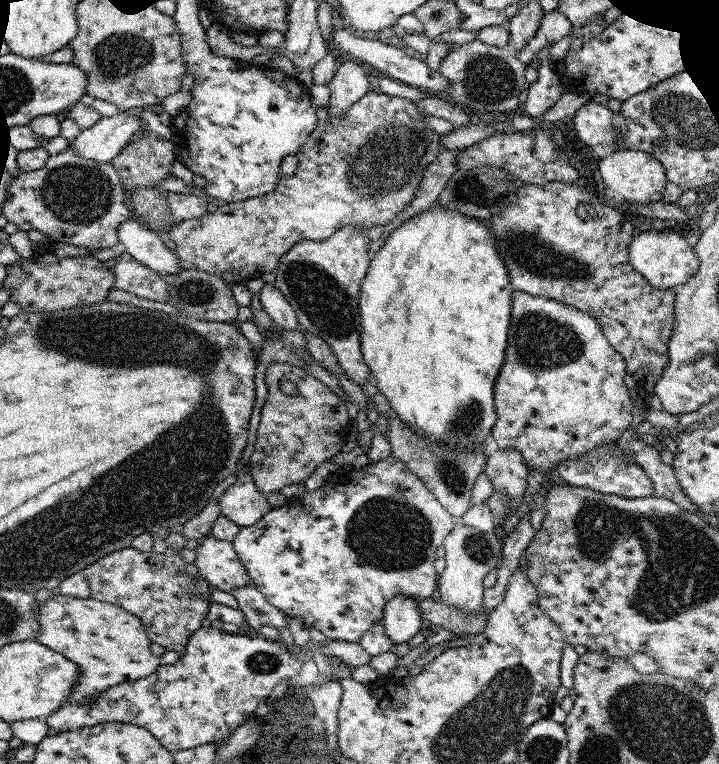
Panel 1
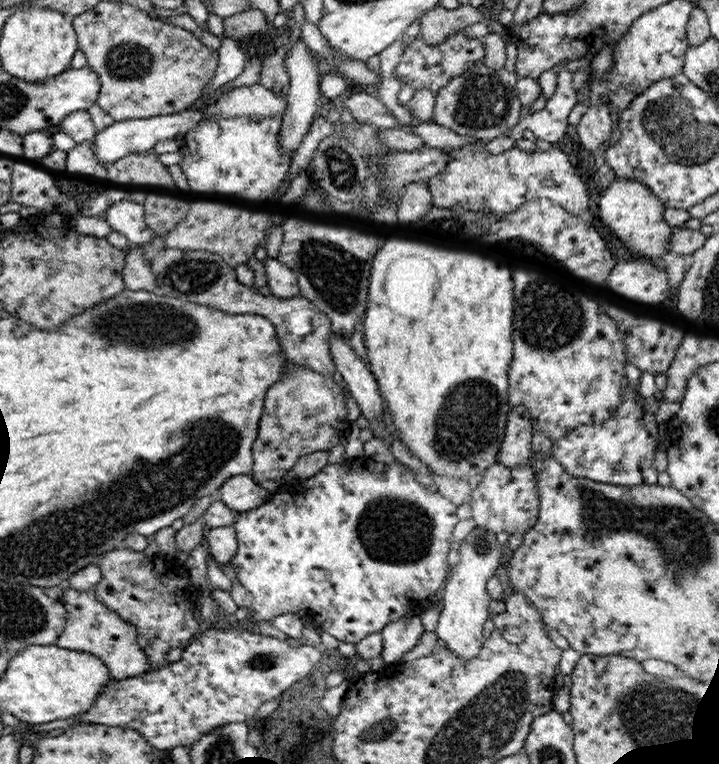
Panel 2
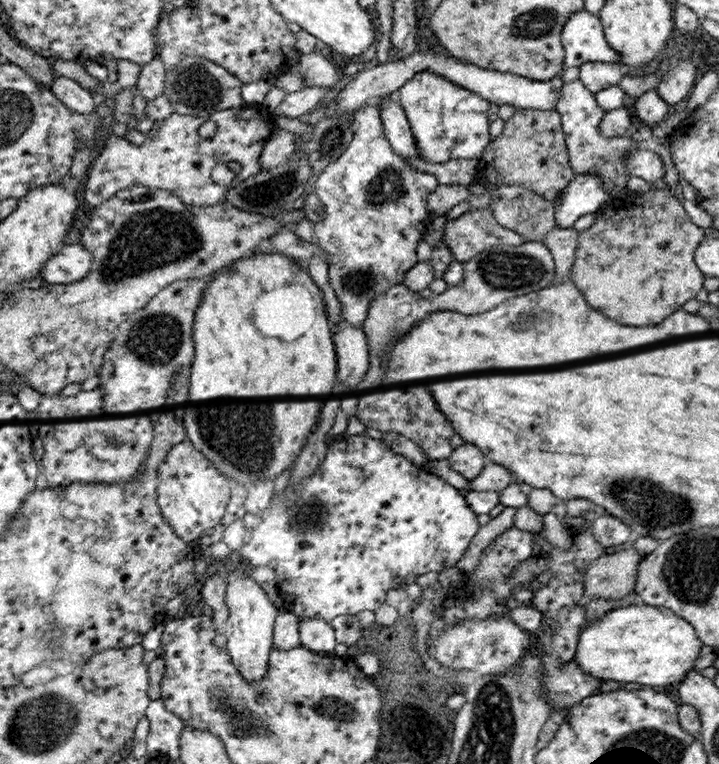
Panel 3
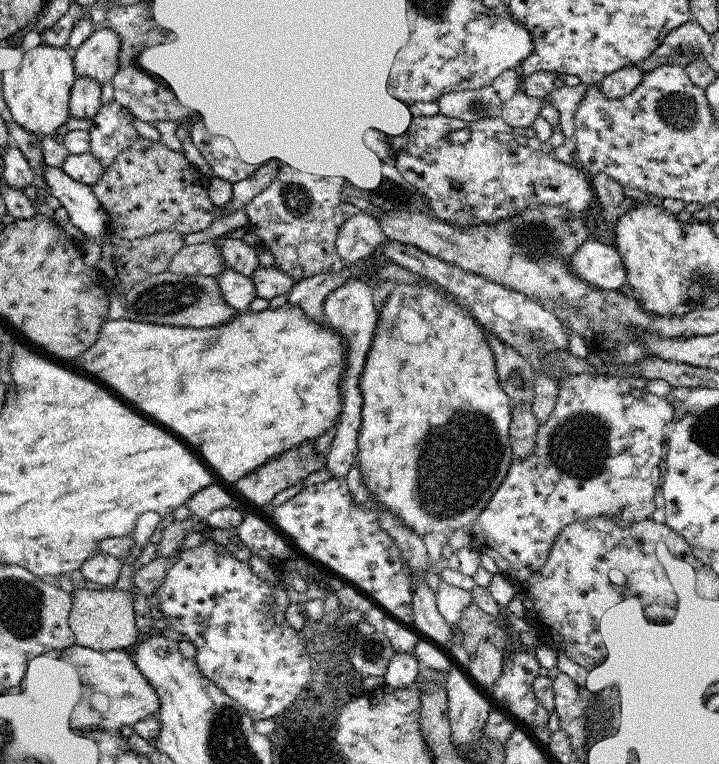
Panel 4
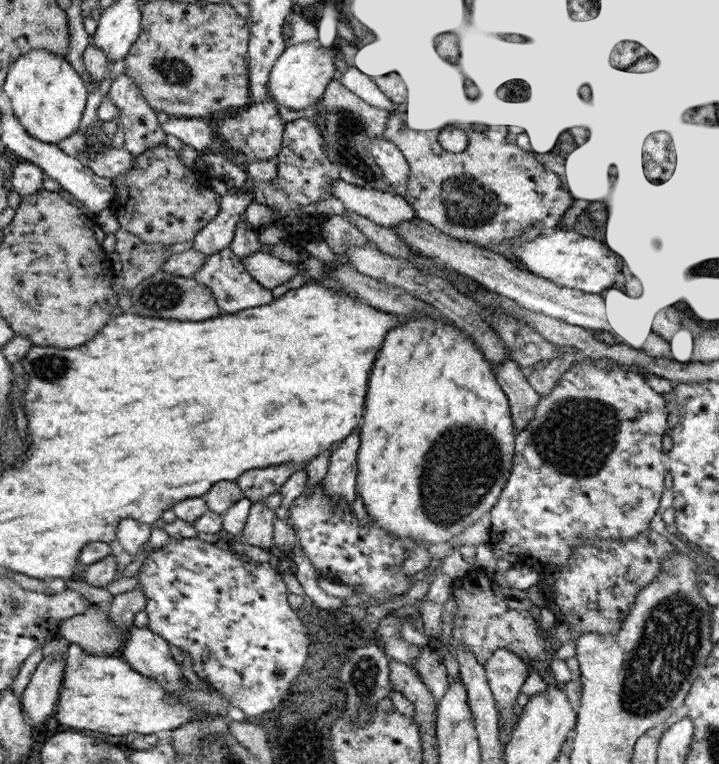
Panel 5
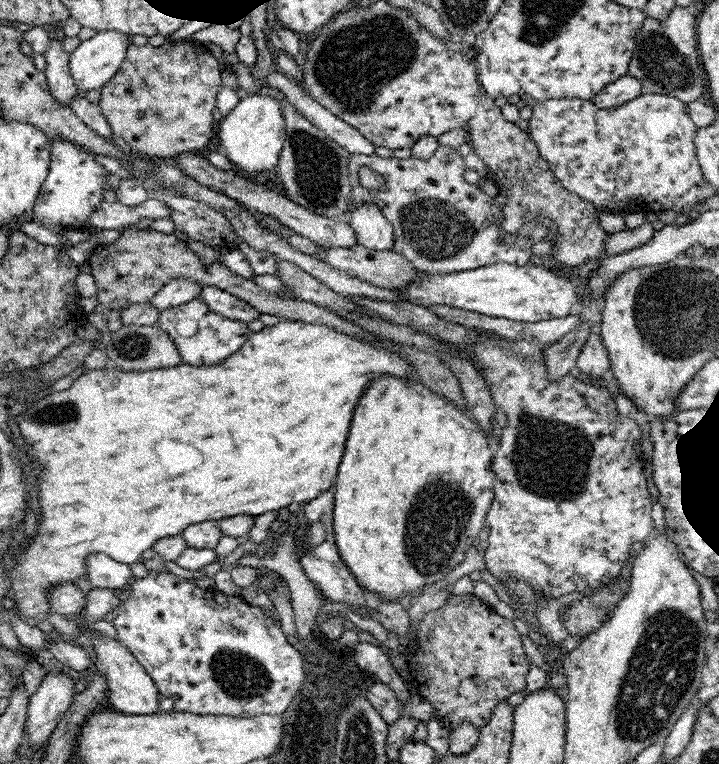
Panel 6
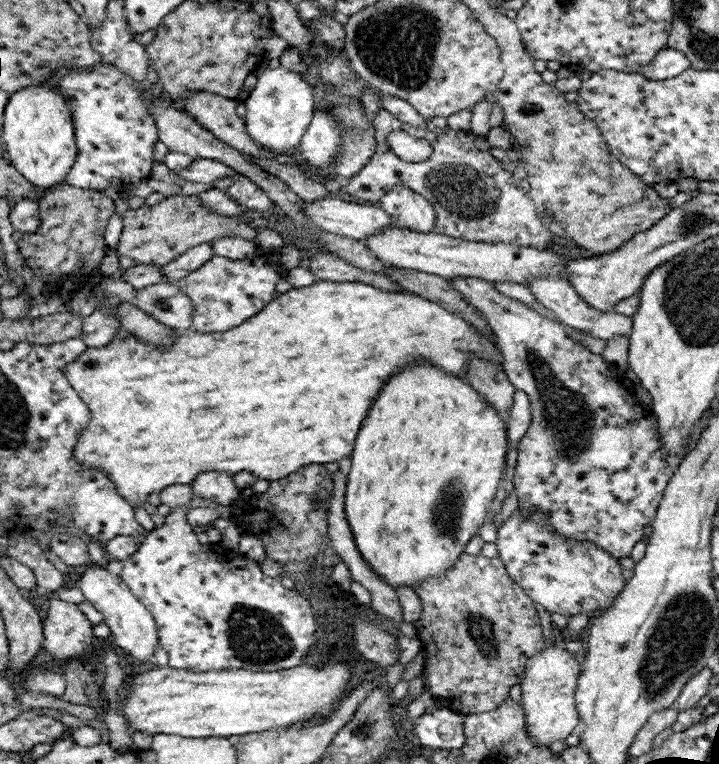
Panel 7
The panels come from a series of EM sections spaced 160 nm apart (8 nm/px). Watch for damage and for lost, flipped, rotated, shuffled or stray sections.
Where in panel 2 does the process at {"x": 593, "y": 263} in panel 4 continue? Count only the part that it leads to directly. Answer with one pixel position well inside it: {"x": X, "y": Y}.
{"x": 642, "y": 283}

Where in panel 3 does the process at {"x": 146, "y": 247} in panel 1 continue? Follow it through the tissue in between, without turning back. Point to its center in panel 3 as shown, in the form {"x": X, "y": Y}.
{"x": 585, "y": 195}

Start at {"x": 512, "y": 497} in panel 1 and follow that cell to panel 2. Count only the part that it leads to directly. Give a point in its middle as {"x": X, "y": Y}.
{"x": 517, "y": 450}

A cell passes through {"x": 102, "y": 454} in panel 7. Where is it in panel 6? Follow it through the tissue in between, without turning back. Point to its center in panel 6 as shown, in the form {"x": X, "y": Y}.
{"x": 127, "y": 458}

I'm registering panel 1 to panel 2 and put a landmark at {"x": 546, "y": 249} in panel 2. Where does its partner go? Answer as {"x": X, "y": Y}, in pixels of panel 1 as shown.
{"x": 553, "y": 222}

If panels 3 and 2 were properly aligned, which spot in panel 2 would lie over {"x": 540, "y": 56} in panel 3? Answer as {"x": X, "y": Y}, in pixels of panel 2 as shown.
{"x": 135, "y": 98}

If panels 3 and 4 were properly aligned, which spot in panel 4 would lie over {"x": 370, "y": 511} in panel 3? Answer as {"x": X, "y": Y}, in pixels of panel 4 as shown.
{"x": 324, "y": 553}

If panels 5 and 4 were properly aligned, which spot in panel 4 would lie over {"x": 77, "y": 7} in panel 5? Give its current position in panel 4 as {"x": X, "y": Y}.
{"x": 73, "y": 12}

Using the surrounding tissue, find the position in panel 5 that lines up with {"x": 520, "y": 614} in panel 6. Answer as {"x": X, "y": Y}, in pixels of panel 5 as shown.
{"x": 533, "y": 585}

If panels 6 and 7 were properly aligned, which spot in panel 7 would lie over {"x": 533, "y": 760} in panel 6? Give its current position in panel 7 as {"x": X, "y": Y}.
{"x": 539, "y": 732}

